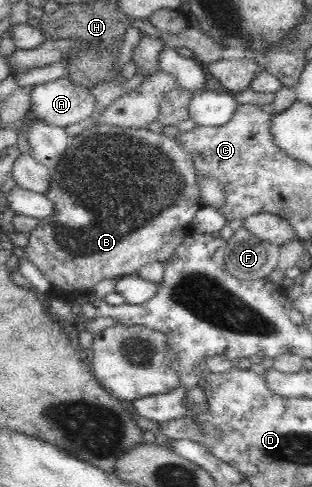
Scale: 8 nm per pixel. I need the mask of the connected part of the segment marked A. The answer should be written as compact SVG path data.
M65 77L32 87L30 109L48 125L74 128L94 111L94 95Z

